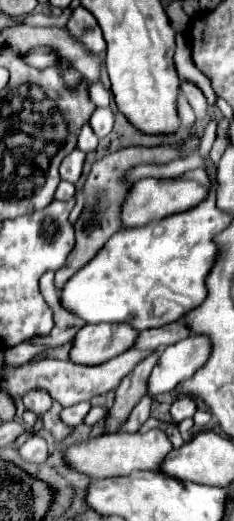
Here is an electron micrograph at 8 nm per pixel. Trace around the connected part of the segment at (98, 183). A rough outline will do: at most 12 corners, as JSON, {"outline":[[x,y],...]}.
{"outline":[[130,146],[94,162],[76,246],[56,270],[62,290],[120,230],[128,186],[122,174],[144,162],[170,162],[198,148]]}

